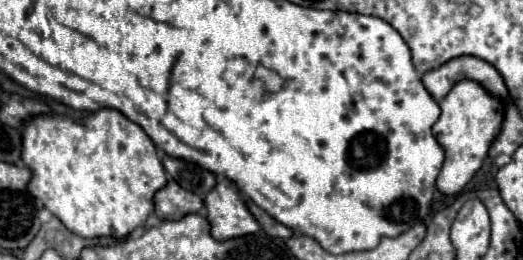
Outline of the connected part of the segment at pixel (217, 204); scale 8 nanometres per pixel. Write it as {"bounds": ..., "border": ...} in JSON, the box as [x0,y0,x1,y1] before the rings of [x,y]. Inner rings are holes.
{"bounds":[205,179,259,241],"border":[[[219,179],[215,189],[207,193],[205,209],[207,219],[211,221],[211,235],[217,241],[253,235],[259,231],[259,223],[249,213],[237,185],[229,179]]]}

